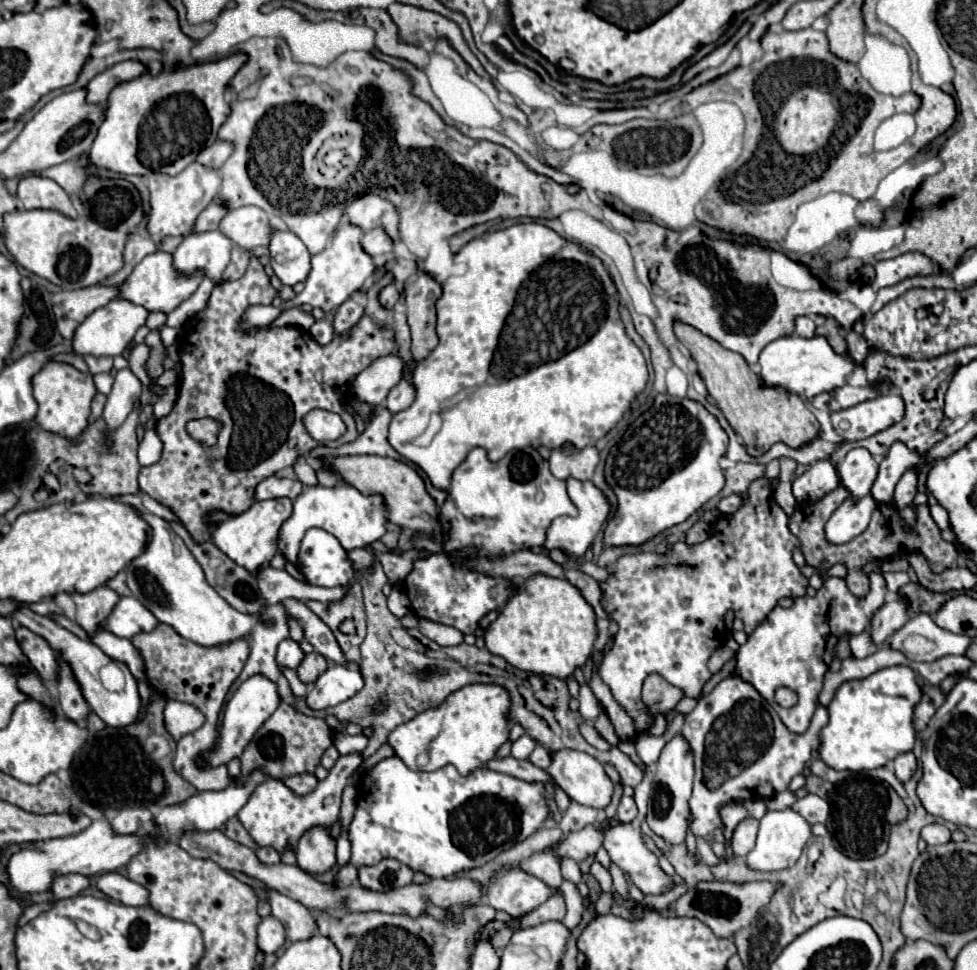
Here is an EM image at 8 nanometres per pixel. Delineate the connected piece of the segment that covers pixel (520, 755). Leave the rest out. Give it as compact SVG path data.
M522 734L516 742L512 742L512 756L518 760L526 760L536 746L536 740L528 734Z

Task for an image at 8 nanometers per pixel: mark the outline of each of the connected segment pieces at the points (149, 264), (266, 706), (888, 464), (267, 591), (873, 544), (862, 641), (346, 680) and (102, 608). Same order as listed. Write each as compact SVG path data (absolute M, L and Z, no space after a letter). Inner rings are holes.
M154 252L154 254L148 254L134 268L134 272L126 278L126 282L120 288L120 298L126 298L134 304L140 304L150 312L158 310L158 312L168 314L174 308L178 308L180 302L184 302L186 298L190 298L196 292L202 278L204 278L204 272L192 272L192 276L184 276L182 272L176 272L170 252Z
M254 674L248 680L244 680L240 684L240 688L234 692L234 696L230 698L230 702L226 704L226 716L224 716L224 722L220 728L218 744L214 750L210 750L206 754L210 758L210 762L216 766L222 762L230 762L234 756L240 756L242 750L246 748L246 744L256 734L256 730L264 724L264 720L268 720L272 716L272 712L278 708L280 702L282 700L280 700L278 686L264 674Z
M894 442L890 452L880 462L878 478L874 482L874 498L876 498L876 502L892 502L894 486L900 480L900 476L908 468L920 464L922 458L924 458L924 454L920 454L916 450L910 450L902 442Z
M272 566L264 568L264 572L258 574L258 588L260 588L260 594L264 596L264 602L266 602L264 606L272 606L286 598L334 602L334 600L342 600L348 594L348 584L336 586L336 588L322 588L322 586L296 580L286 570L276 570ZM268 572L272 572L272 578L268 578Z
M838 486L836 490L828 492L828 496L820 498L818 502L808 502L796 508L796 512L790 516L790 530L792 534L798 536L798 540L802 542L802 554L806 558L808 566L818 568L820 574L826 574L834 564L844 564L848 568L848 588L854 596L864 596L868 592L868 574L862 572L862 568L872 562L872 560L884 560L884 558L892 558L894 554L898 556L908 556L912 552L920 552L928 558L932 572L944 572L946 568L956 568L958 566L958 552L956 546L952 542L942 540L940 536L940 528L936 526L936 522L930 516L930 506L928 504L920 504L914 508L916 512L916 522L914 526L908 526L908 522L900 516L896 518L896 506L894 504L878 504L874 510L874 520L870 520L870 526L856 538L852 538L848 544L828 544L828 540L824 540L824 524L828 522L828 516L846 500L848 490L844 486Z
M864 630L858 636L850 636L850 650L854 658L866 658L878 650L878 646L872 642L872 636L868 630Z
M334 666L318 676L318 682L308 692L306 700L312 710L324 710L352 698L358 690L362 690L362 686L364 678L360 676L360 670L348 666Z
M100 586L92 592L86 594L72 594L72 600L76 604L76 622L90 634L100 632L100 624L108 618L108 612L112 612L112 608L116 606L116 600L120 600L120 596L108 588L108 586Z

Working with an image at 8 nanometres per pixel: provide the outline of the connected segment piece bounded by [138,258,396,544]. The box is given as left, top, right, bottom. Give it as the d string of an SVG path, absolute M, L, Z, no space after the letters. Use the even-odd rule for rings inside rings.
M252 258L242 278L216 284L208 306L184 330L186 338L178 336L184 366L180 394L172 412L156 426L164 444L162 458L148 468L140 468L138 482L146 494L178 516L198 544L214 532L214 524L208 522L212 512L228 512L232 518L246 512L254 504L256 484L290 468L298 456L322 444L302 424L304 414L310 410L324 408L340 414L346 422L346 434L334 442L324 442L326 446L336 448L358 438L356 420L342 406L342 396L346 400L352 394L352 380L372 360L390 354L396 344L394 332L382 324L374 324L368 316L362 316L346 334L336 334L326 346L320 346L310 332L298 326L242 332L238 328L242 312L254 304L270 304L274 296L276 290L264 266L258 258ZM206 416L222 422L214 448L204 448L186 432L188 420ZM226 474L236 474L240 486L226 490L220 482Z

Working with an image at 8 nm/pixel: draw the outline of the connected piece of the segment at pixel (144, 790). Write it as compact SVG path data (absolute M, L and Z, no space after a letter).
M152 692L152 704L148 706L144 720L134 722L124 728L102 728L92 734L86 742L86 764L84 748L76 754L72 762L72 788L80 800L96 808L122 808L122 806L152 806L162 808L170 804L184 802L196 794L196 788L188 784L172 768L174 752L168 746L170 734L162 722L164 698Z

